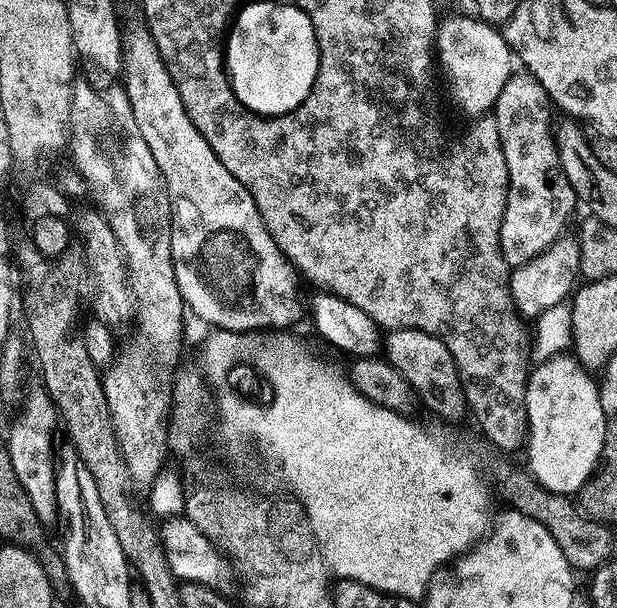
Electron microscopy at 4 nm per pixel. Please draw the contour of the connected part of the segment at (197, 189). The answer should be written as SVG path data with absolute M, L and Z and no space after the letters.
M136 16L124 22L120 31L120 52L122 55L122 89L130 100L134 112L134 124L142 132L142 140L150 144L150 152L160 169L164 189L168 191L168 202L172 205L172 260L181 271L188 270L228 310L204 310L200 318L209 322L209 327L218 330L241 332L284 332L306 314L306 306L300 303L300 286L296 283L298 271L274 244L254 200L248 189L214 156L214 148L206 144L202 132L194 128L194 120L178 96L178 88L154 44L154 36L143 17Z

